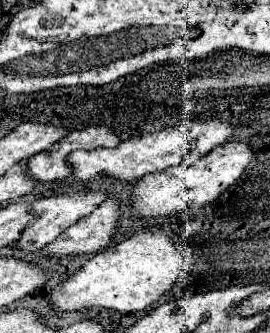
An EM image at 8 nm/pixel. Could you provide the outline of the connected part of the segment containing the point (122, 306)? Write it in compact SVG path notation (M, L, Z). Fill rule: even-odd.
M165 232L135 234L121 244L95 254L79 268L79 272L65 282L59 282L51 290L49 302L55 312L75 312L93 306L117 312L137 312L157 302L159 296L177 282L181 270L191 270L191 258L179 256L175 244L171 244L171 238L165 236Z

